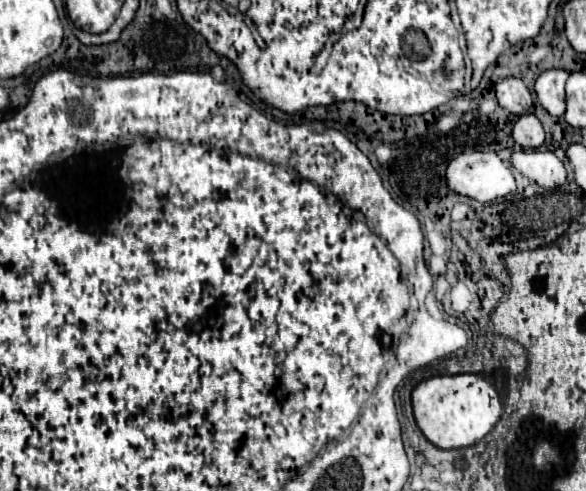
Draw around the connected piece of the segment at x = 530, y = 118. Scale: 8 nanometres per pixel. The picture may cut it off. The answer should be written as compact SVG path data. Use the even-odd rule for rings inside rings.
M523 114L513 124L513 140L521 148L539 148L545 142L541 122L533 114Z

